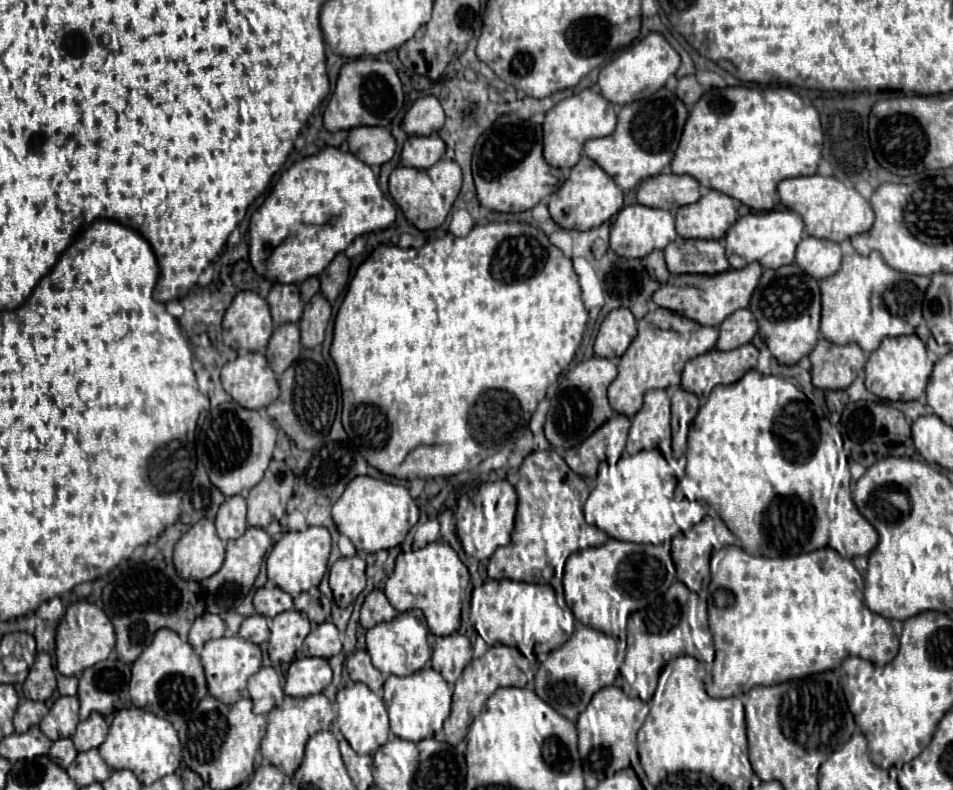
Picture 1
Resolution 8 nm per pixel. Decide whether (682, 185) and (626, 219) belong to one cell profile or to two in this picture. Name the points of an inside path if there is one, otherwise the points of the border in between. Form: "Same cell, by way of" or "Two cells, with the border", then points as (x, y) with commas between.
Two cells, with the border (634, 201), (636, 203), (642, 204), (643, 206), (650, 206), (651, 208), (662, 208), (663, 210), (669, 210), (669, 212), (675, 214)

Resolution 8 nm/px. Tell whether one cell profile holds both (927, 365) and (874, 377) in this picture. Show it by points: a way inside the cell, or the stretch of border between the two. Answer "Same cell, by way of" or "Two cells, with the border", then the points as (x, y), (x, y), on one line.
Same cell, by way of (876, 375)

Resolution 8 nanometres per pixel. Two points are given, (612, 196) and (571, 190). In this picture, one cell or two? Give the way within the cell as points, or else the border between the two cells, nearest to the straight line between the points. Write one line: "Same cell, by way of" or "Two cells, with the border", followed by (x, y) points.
Same cell, by way of (591, 193)

